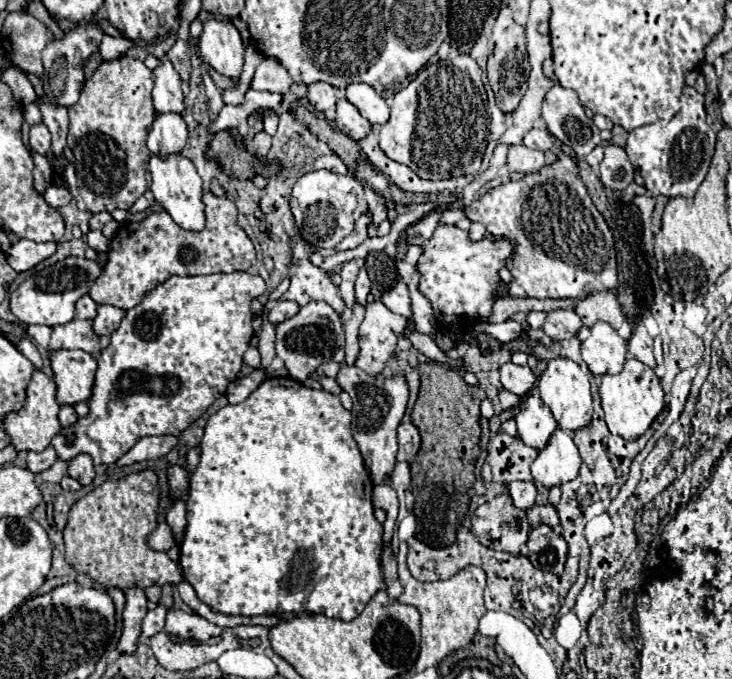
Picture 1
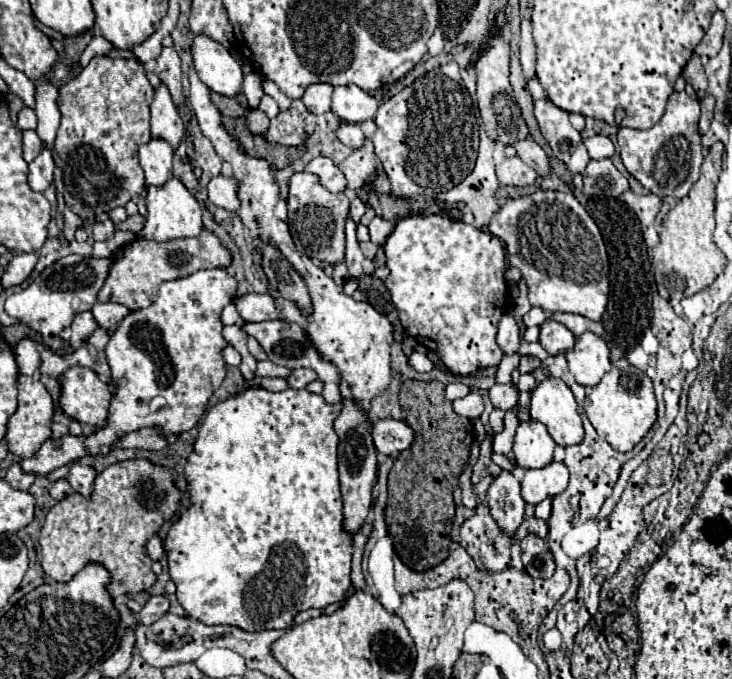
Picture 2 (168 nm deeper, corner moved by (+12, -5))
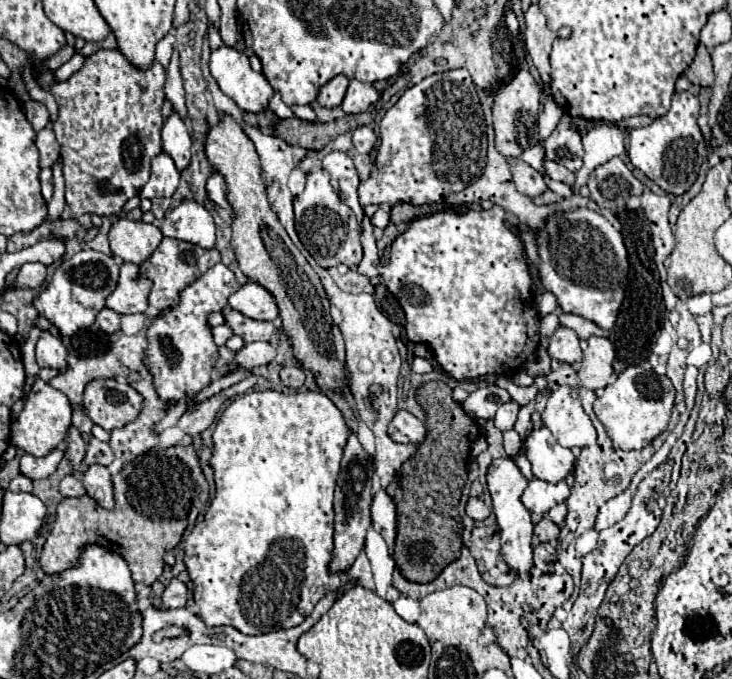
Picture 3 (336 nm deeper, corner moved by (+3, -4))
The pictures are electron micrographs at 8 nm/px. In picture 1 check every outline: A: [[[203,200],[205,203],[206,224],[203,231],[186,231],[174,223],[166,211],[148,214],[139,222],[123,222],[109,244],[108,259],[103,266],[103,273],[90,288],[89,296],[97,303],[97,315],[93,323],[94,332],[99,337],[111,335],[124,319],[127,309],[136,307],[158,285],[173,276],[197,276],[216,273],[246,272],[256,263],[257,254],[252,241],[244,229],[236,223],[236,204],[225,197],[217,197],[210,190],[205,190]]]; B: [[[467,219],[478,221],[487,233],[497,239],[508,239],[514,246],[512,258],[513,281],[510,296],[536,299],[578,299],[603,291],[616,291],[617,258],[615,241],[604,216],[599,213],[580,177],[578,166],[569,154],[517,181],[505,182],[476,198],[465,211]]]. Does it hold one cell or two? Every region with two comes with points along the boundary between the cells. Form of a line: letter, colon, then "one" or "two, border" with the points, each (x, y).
A: two, border (98, 305), (104, 303), (112, 304), (125, 310)
B: one

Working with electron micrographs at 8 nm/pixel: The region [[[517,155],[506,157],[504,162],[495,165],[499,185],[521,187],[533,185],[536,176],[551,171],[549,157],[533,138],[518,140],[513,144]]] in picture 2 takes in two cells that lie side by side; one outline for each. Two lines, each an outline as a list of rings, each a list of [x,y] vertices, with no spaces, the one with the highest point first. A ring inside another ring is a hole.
[[[533,138],[518,140],[513,144],[513,147],[516,150],[517,156],[520,157],[525,164],[532,166],[538,175],[545,175],[551,171],[548,155]]]
[[[517,155],[506,157],[504,162],[495,165],[495,174],[499,185],[521,187],[533,185],[538,176],[532,166],[528,166]]]

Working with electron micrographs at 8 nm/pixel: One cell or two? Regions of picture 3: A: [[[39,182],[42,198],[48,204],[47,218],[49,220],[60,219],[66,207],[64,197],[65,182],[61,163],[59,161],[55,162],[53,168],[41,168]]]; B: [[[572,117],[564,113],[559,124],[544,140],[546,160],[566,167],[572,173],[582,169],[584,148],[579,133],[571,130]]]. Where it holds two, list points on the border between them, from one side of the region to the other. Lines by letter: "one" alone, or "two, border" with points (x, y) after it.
A: two, border (52, 168), (53, 189), (48, 204)
B: one

